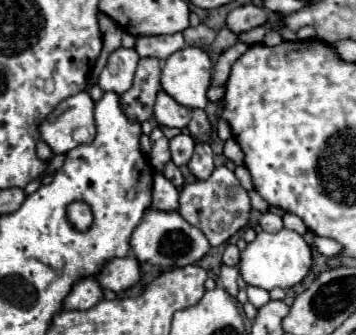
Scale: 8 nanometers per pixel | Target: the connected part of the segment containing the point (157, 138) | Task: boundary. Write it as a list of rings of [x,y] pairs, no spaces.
[[[155,125],[151,131],[151,165],[155,167],[157,173],[163,173],[167,161],[171,161],[171,153],[169,153],[169,139],[163,135],[163,131]]]

